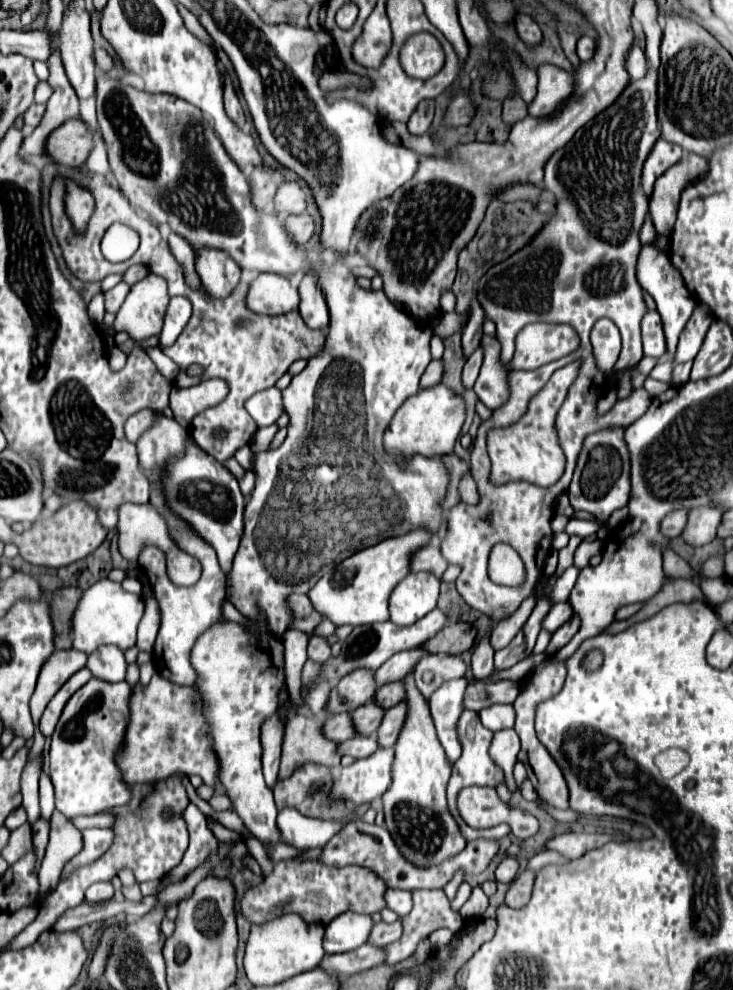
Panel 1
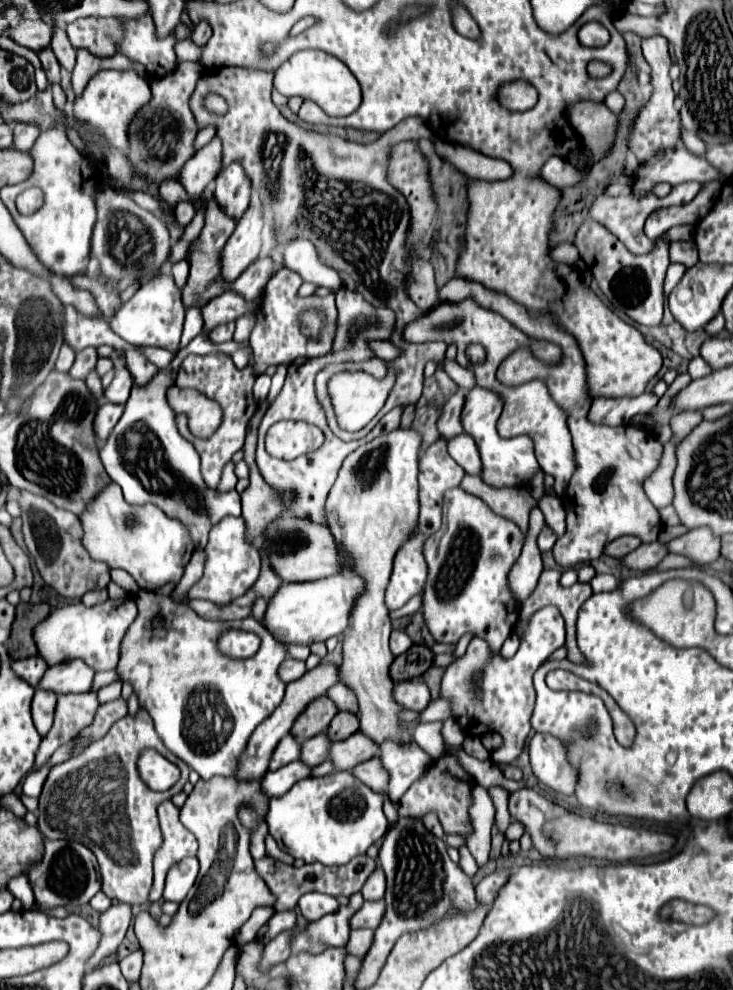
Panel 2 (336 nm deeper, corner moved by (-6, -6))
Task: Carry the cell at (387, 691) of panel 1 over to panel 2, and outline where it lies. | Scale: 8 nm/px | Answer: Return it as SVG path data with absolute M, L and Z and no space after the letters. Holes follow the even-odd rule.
M338 712L338 716L334 716L334 720L330 722L328 734L330 734L330 740L336 742L336 740L346 740L350 734L358 730L360 730L360 718L356 714Z

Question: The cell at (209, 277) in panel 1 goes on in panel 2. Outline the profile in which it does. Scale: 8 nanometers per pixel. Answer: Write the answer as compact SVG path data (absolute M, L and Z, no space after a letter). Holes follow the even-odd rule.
M230 322L230 324L224 324L224 326L216 326L216 328L208 334L208 338L210 338L212 342L230 342L230 340L232 340L232 334L234 334L234 324Z

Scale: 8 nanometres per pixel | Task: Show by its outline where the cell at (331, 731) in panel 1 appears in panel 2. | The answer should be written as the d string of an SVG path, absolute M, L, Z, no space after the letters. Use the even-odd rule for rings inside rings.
M290 734L282 738L282 744L278 744L278 748L274 750L274 756L270 760L270 770L278 770L280 766L286 766L288 762L300 760L300 752L302 752L302 744Z

